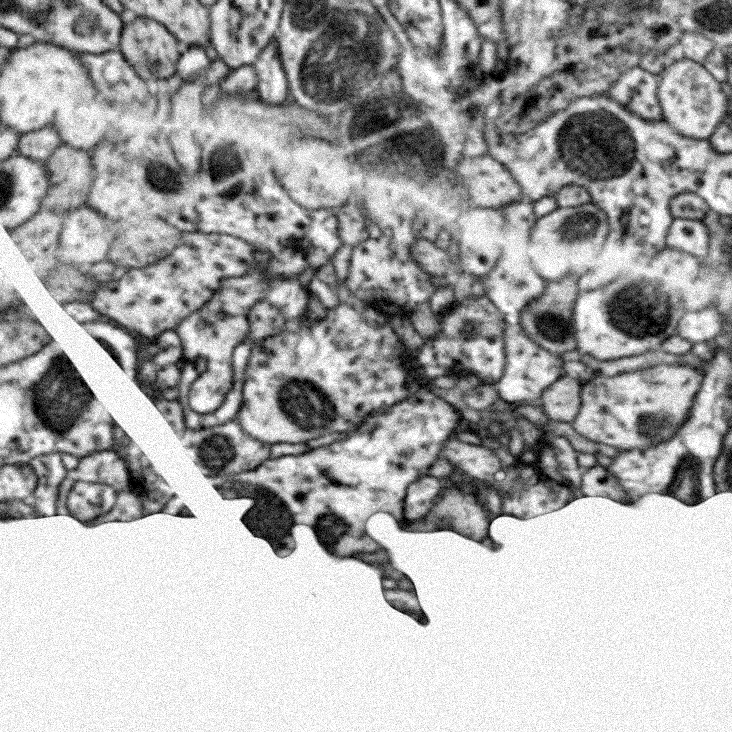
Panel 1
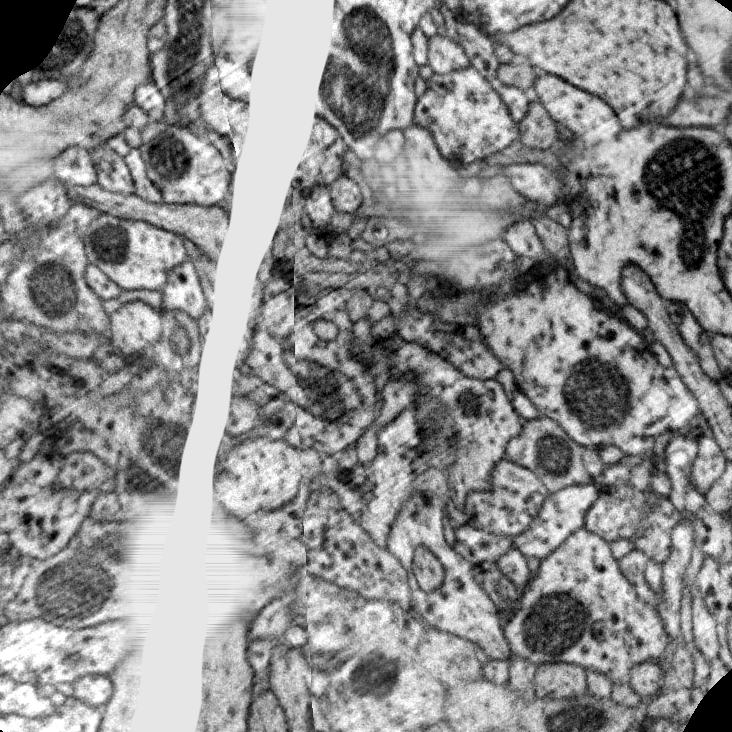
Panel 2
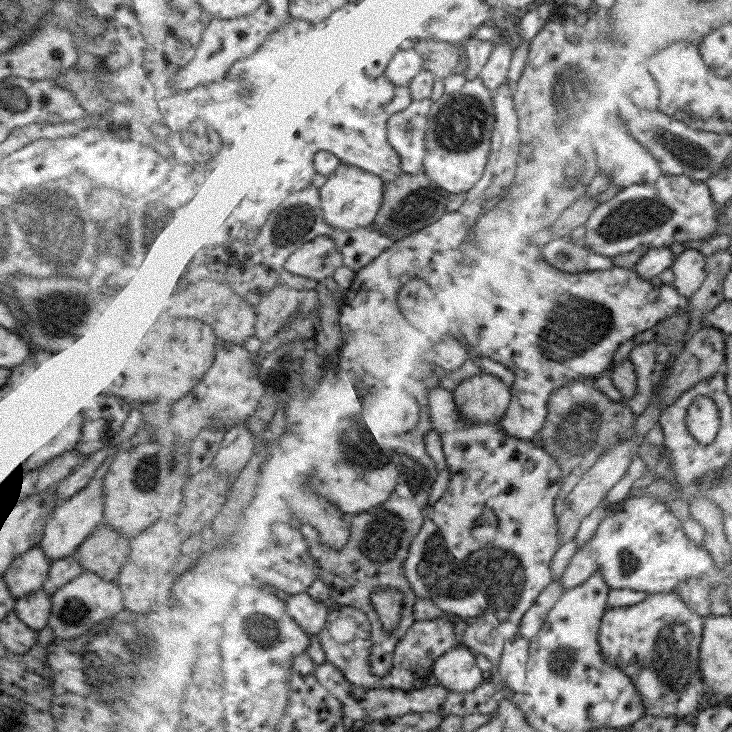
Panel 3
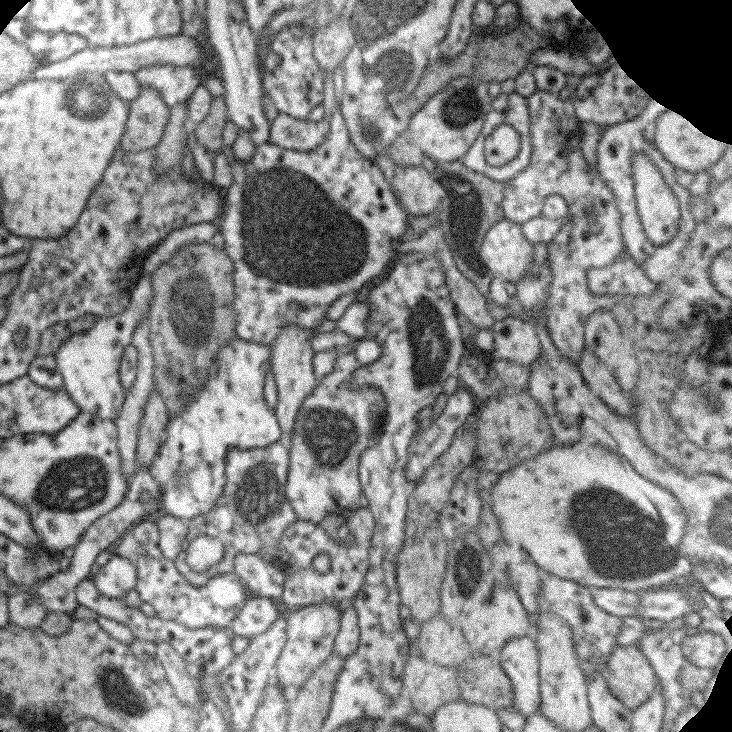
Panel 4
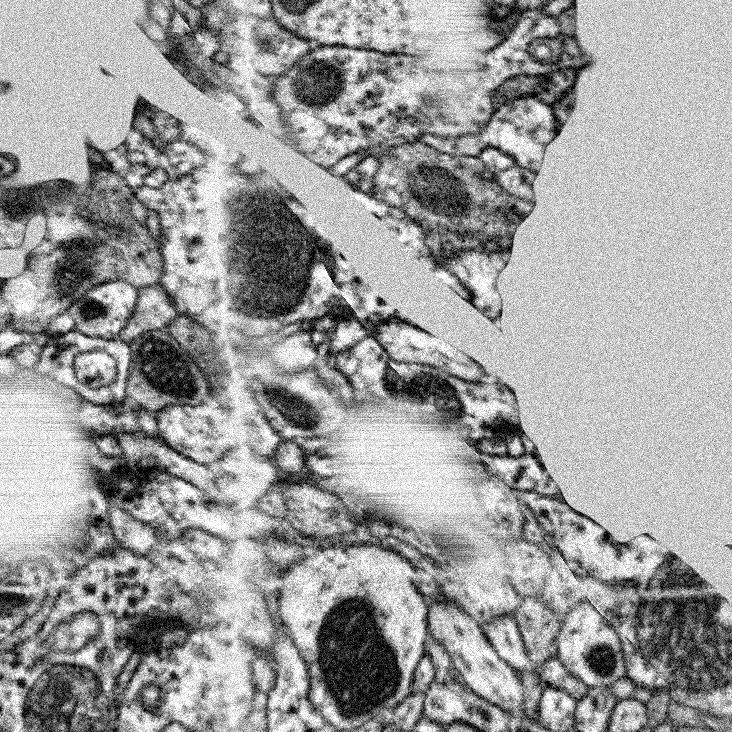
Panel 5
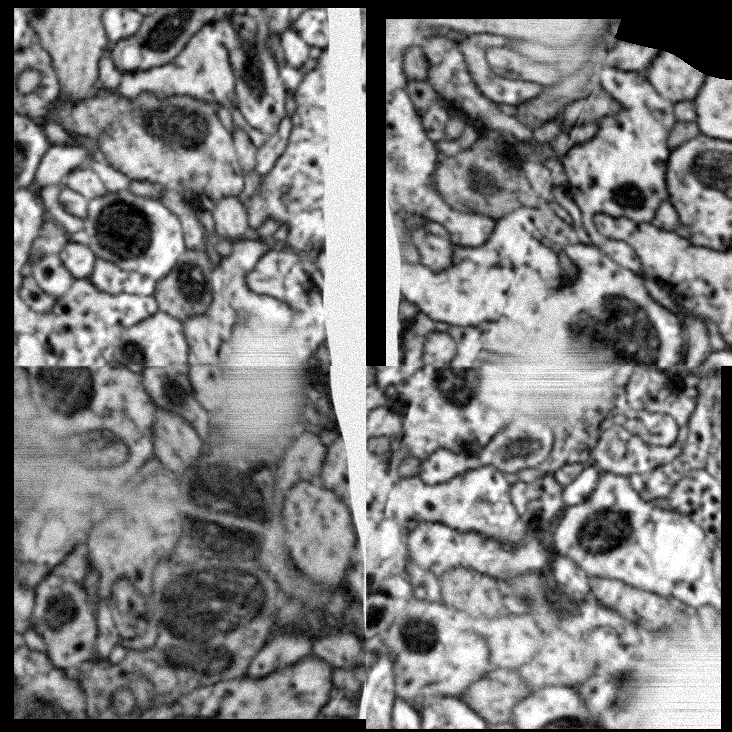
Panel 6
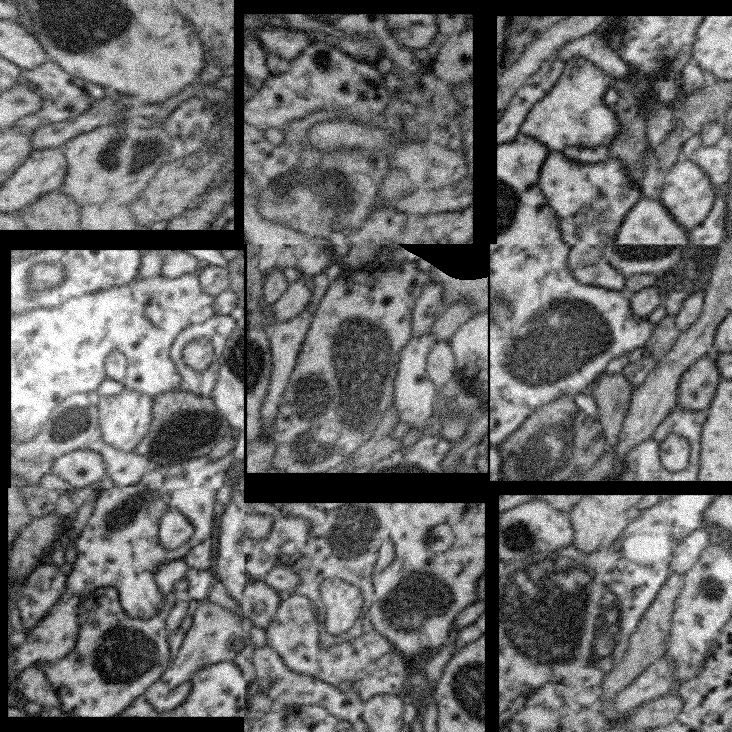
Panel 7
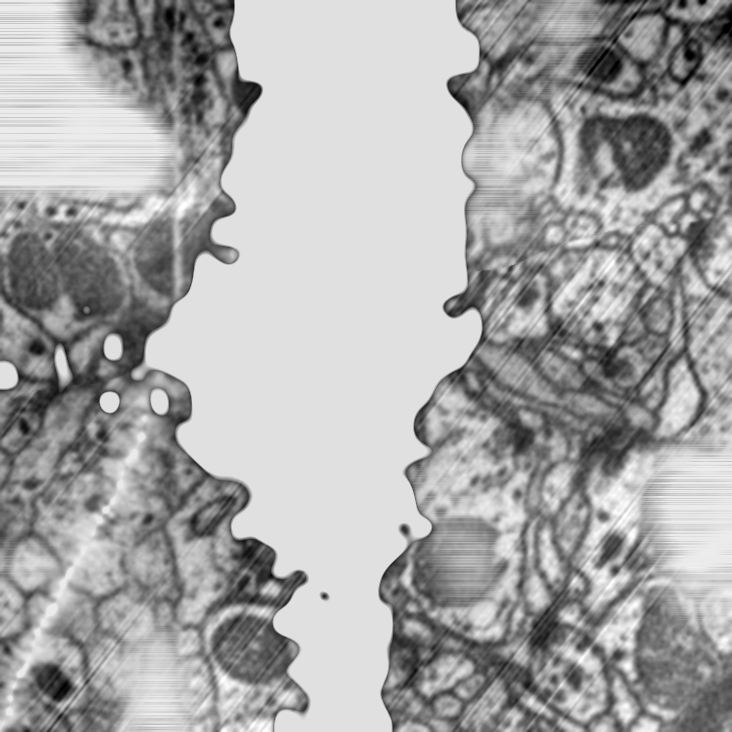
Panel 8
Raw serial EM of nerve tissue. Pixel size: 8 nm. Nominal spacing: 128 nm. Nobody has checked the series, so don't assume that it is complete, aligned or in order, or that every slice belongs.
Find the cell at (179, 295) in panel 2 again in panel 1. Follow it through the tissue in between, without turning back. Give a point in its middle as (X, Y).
(478, 253)

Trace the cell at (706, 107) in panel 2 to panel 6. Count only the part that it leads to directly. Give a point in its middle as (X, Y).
(635, 56)

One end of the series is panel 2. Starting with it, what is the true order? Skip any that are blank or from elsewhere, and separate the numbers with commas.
2, 8, 1, 6, 3, 7, 4, 5

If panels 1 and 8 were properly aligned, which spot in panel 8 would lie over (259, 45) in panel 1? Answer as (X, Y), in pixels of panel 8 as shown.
(47, 342)

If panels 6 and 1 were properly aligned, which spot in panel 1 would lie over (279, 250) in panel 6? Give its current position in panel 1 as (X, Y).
(500, 393)

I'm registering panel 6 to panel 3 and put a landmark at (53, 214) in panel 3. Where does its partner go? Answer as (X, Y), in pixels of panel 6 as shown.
(186, 594)

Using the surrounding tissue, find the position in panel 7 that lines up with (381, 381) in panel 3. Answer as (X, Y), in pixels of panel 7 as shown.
(119, 576)

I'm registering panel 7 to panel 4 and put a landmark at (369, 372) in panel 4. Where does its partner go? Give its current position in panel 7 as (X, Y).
(138, 579)

